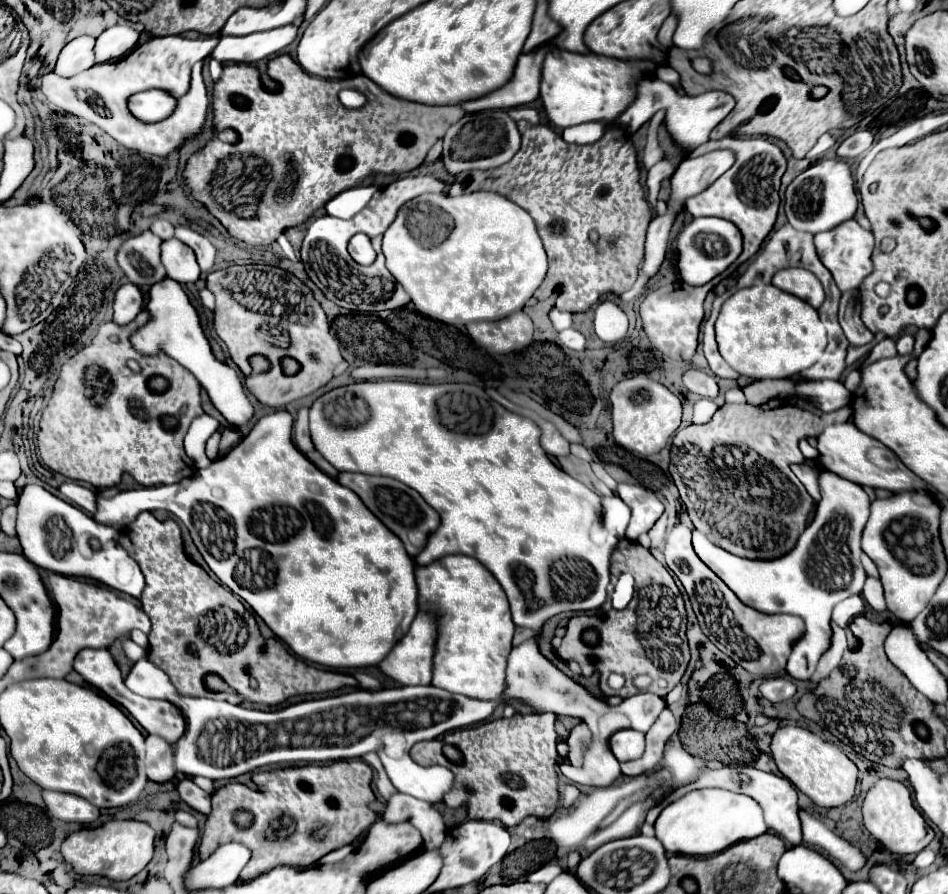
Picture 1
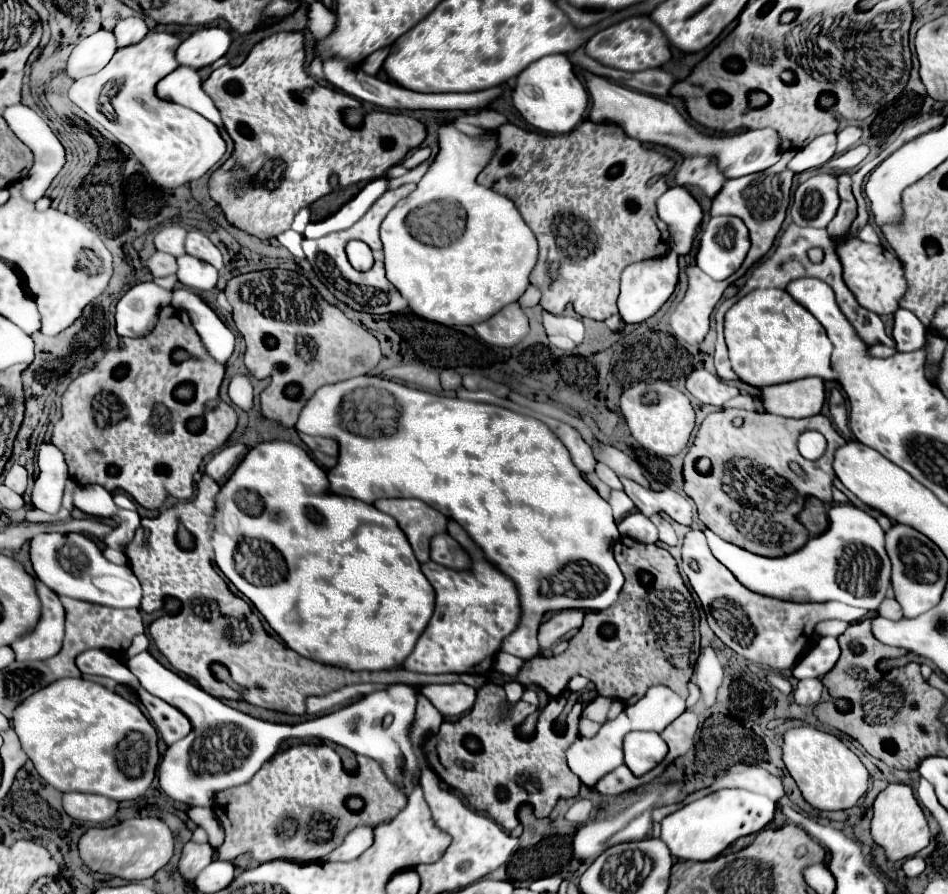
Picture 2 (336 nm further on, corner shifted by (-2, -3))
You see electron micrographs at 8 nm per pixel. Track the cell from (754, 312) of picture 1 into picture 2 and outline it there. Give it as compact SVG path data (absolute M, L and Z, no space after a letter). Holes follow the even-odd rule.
M755 289L747 293L745 297L741 297L725 313L725 343L729 347L729 361L733 371L739 375L741 381L753 387L787 383L787 381L795 381L803 377L833 379L833 371L829 365L833 345L823 325L783 289Z

